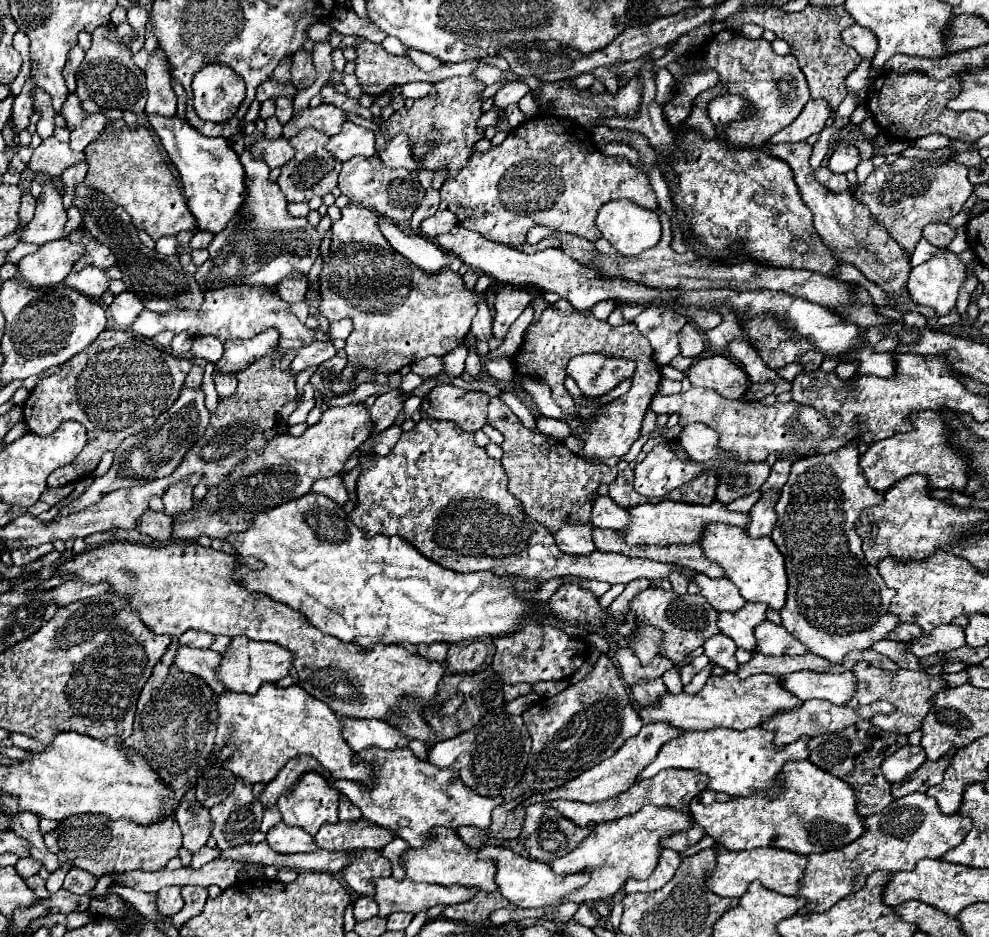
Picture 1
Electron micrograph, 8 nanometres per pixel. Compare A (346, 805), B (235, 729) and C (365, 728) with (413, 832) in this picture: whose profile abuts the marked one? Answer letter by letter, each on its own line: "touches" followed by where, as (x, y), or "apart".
A: touches (353, 804)
B: touches (355, 780)
C: touches (381, 748)

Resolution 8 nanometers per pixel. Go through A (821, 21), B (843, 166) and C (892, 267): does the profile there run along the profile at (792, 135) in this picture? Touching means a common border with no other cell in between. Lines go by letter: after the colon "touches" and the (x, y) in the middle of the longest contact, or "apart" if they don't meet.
A: touches (826, 101)
B: apart
C: touches (785, 143)

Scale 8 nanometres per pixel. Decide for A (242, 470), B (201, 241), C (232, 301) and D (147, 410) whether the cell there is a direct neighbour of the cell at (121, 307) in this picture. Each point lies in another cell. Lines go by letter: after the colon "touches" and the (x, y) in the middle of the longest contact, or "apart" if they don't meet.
A: apart
B: apart
C: touches (135, 319)
D: touches (121, 329)

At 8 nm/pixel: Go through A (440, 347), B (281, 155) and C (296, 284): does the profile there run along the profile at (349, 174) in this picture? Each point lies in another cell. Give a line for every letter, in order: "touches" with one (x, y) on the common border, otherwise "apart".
A: touches (368, 208)
B: apart
C: apart

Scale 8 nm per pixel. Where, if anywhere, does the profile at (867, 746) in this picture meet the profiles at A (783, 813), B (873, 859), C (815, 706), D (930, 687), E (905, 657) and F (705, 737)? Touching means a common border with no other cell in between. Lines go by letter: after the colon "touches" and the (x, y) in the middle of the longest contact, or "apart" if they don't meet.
A: touches (841, 780)
B: touches (880, 812)
C: touches (841, 729)
D: touches (887, 730)
E: apart
F: touches (809, 749)

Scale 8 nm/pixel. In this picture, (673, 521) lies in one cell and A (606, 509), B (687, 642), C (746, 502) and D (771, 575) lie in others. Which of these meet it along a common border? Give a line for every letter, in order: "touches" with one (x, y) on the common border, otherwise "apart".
A: touches (630, 522)
B: apart
C: touches (736, 511)
D: touches (720, 523)

